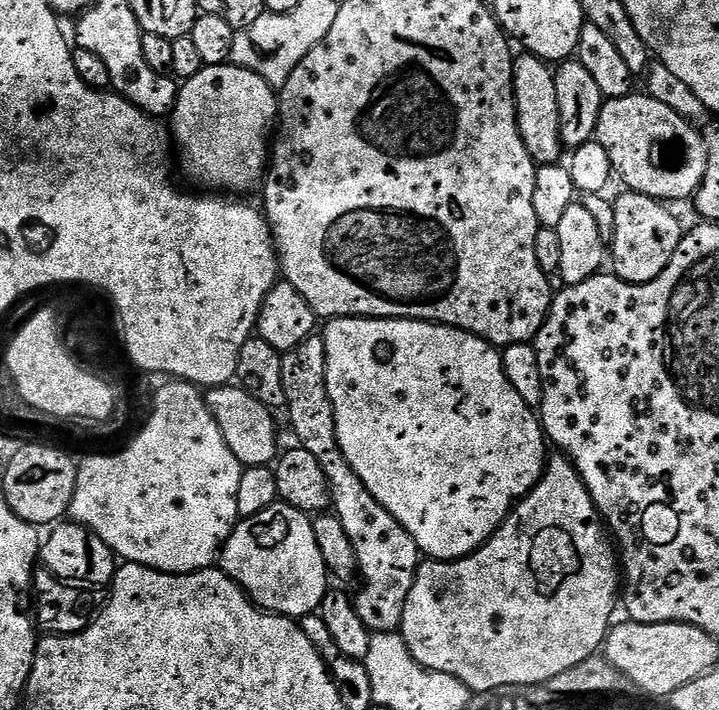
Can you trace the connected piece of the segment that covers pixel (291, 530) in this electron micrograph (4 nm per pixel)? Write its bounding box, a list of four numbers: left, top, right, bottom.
[218,502,330,618]

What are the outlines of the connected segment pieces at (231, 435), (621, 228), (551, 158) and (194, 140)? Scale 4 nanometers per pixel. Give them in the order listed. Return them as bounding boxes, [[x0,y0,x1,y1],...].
[[206,382,281,468],[610,191,686,284],[512,54,566,165],[170,63,278,194]]

